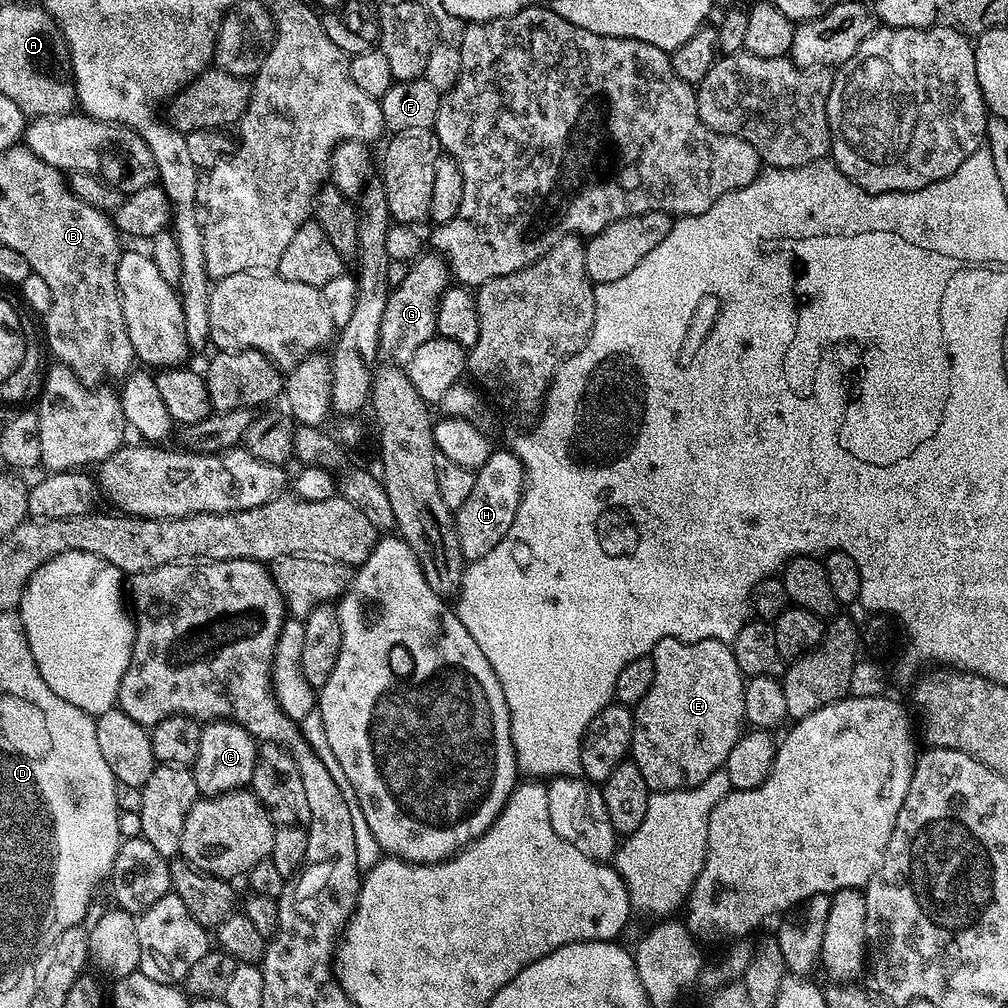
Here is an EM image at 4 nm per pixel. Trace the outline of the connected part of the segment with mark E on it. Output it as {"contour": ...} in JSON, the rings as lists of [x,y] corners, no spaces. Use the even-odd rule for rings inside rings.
{"contour":[[[671,636],[655,644],[650,655],[654,662],[654,682],[646,698],[634,706],[630,760],[642,770],[642,778],[646,778],[646,786],[652,792],[680,792],[683,788],[706,782],[710,774],[721,771],[727,756],[746,732],[746,677],[731,647],[722,640],[699,640],[687,644]]]}

